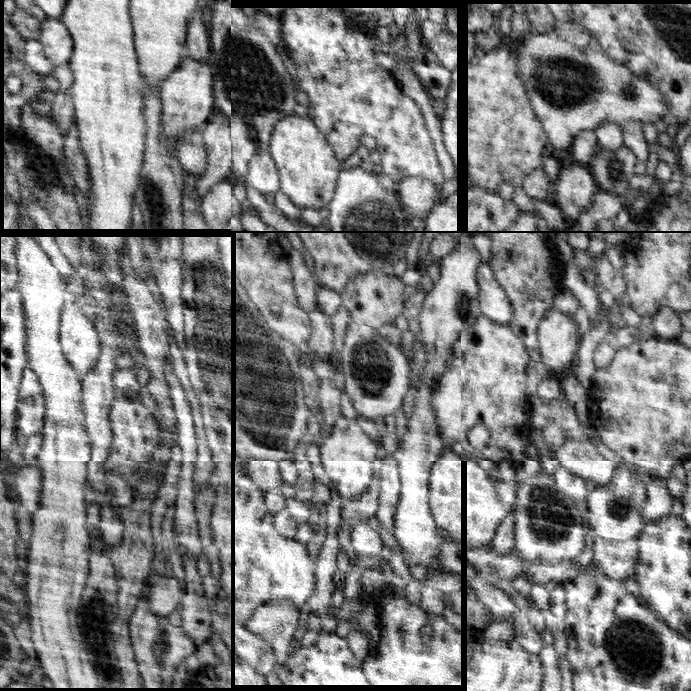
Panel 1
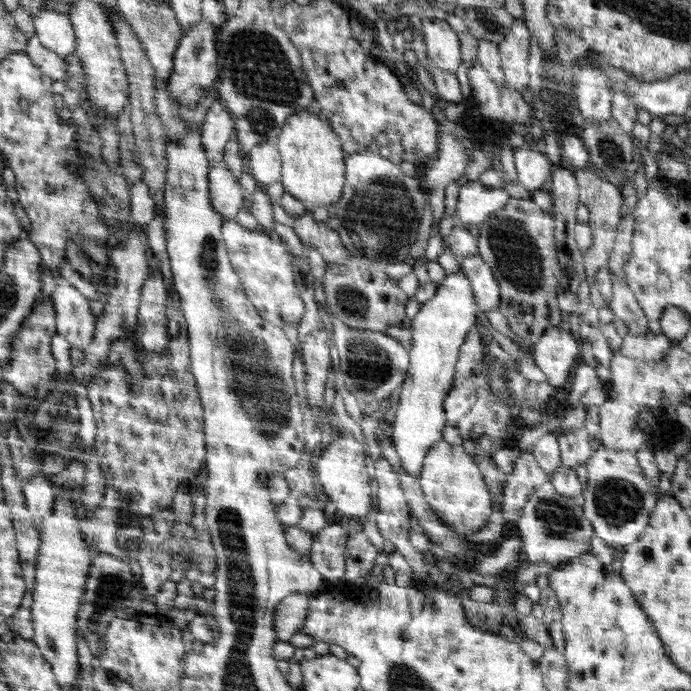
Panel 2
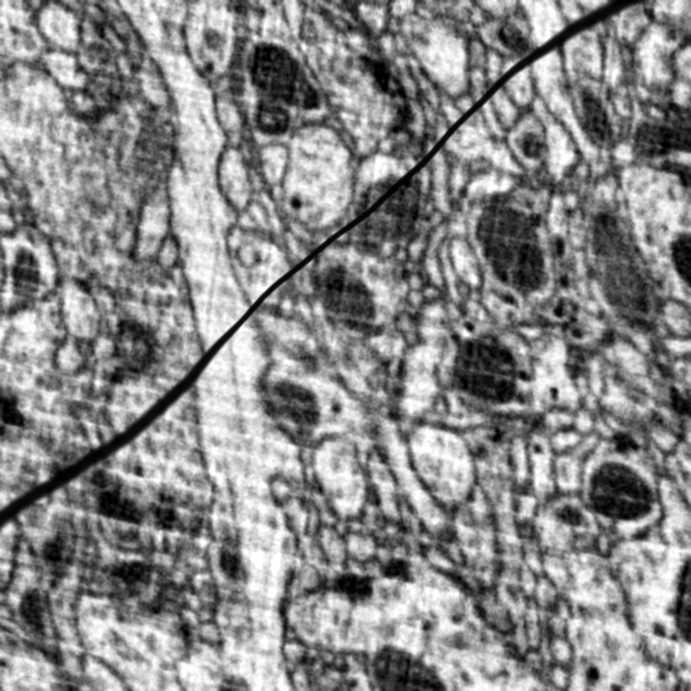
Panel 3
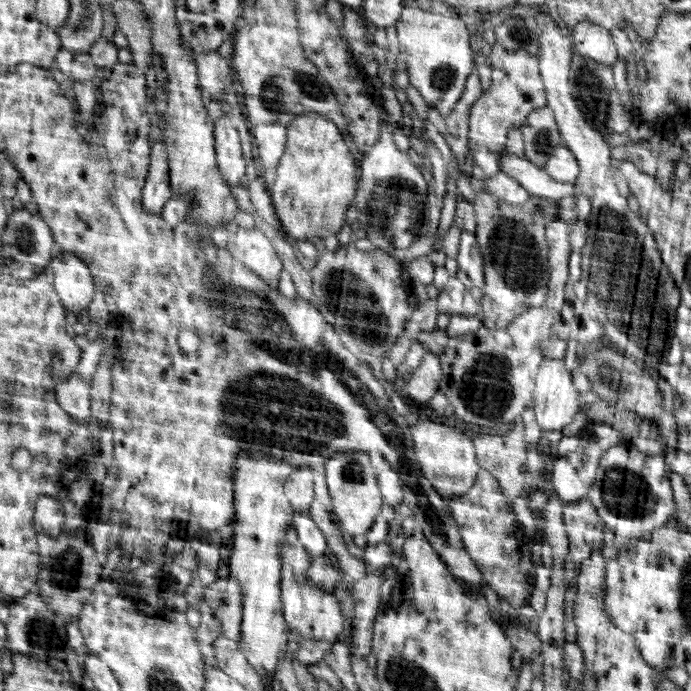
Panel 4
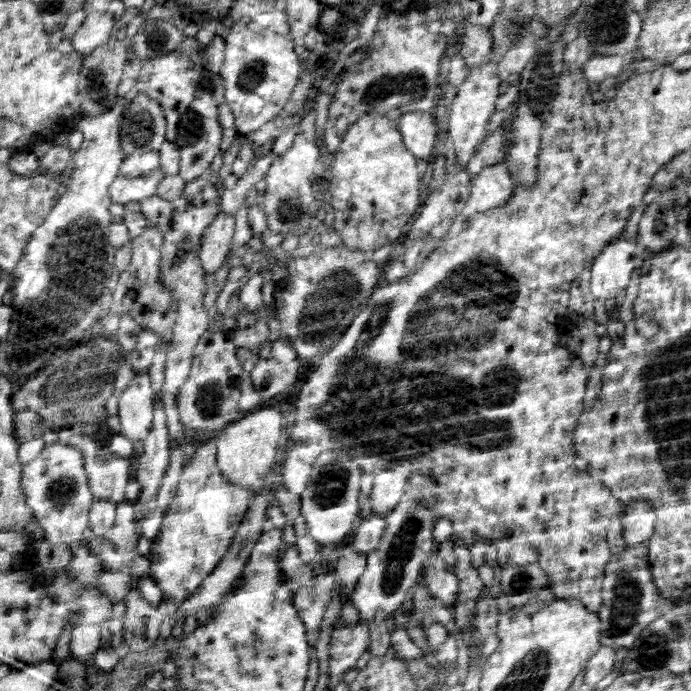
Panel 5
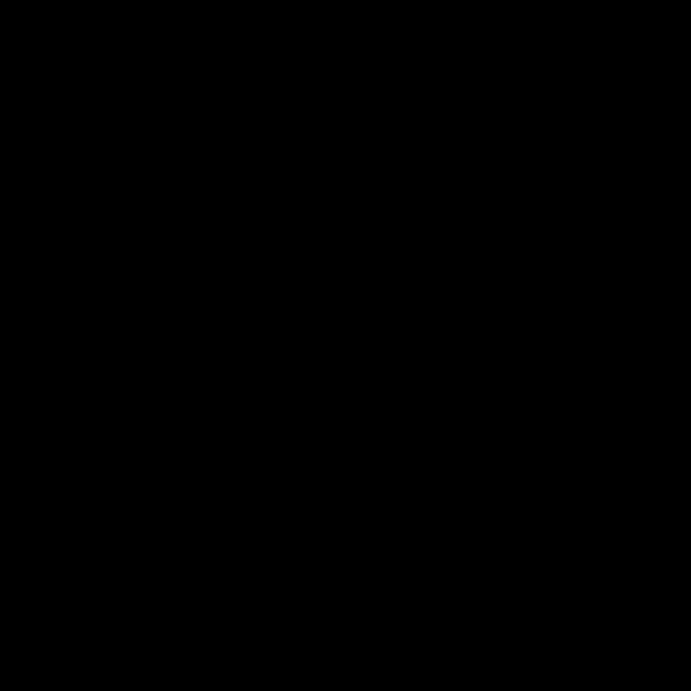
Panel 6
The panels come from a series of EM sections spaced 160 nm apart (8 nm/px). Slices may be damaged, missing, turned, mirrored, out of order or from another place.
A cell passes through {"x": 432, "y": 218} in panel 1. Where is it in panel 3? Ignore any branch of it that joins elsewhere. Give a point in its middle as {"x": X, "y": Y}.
{"x": 490, "y": 183}

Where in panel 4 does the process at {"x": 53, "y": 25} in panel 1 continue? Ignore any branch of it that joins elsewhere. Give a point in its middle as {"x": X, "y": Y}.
{"x": 53, "y": 7}

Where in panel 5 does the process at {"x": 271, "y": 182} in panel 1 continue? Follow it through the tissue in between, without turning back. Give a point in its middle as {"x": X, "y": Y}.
{"x": 418, "y": 129}

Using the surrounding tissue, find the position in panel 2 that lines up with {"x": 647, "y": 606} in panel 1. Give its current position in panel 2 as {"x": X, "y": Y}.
{"x": 641, "y": 606}

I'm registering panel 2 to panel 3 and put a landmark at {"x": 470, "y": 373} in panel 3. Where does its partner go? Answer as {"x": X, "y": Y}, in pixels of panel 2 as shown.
{"x": 477, "y": 382}

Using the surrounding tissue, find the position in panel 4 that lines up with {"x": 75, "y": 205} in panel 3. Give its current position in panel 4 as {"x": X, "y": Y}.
{"x": 68, "y": 196}

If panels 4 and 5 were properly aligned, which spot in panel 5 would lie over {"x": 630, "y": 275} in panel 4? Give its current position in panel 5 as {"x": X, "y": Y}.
{"x": 60, "y": 275}

